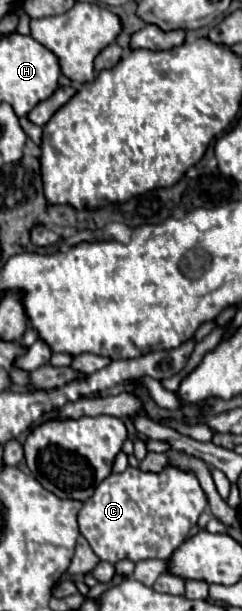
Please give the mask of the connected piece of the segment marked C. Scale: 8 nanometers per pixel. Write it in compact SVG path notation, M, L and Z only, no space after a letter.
M166 465L160 473L128 467L124 473L108 475L96 487L94 495L86 499L84 507L78 513L78 525L80 533L88 539L90 547L96 549L98 555L104 555L104 559L110 557L108 549L120 549L120 559L130 559L134 563L142 559L170 559L172 553L184 543L192 525L196 525L200 513L206 507L208 507L206 493L192 471L182 471L172 465Z

